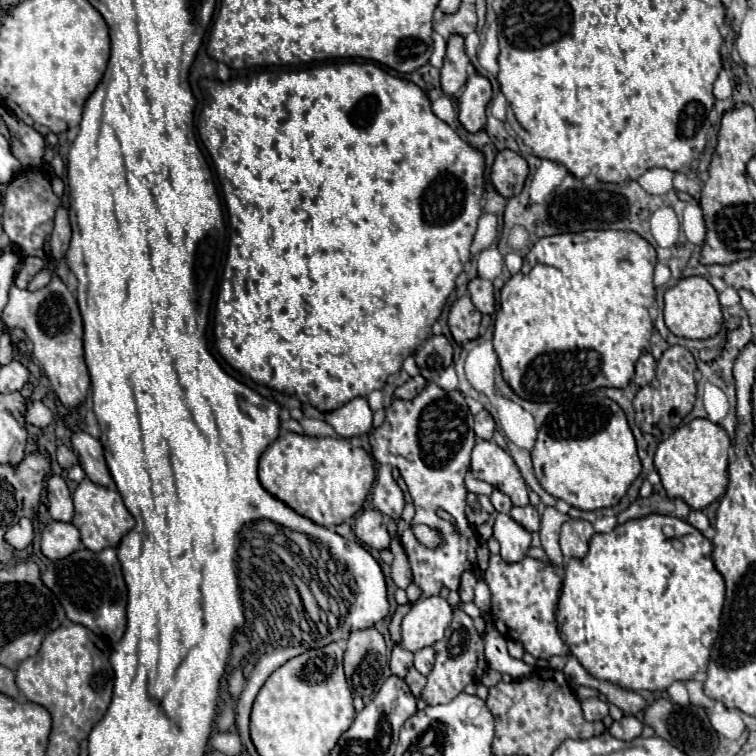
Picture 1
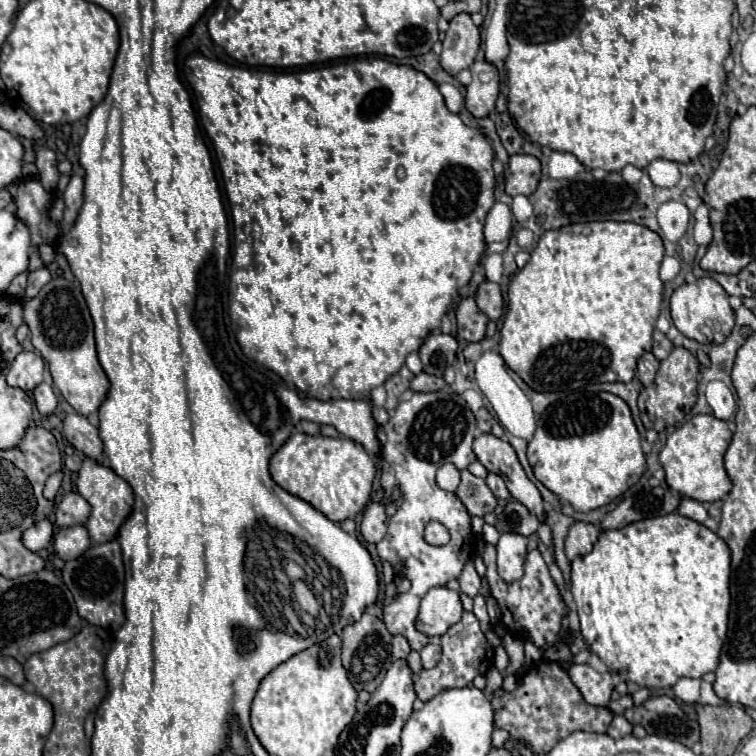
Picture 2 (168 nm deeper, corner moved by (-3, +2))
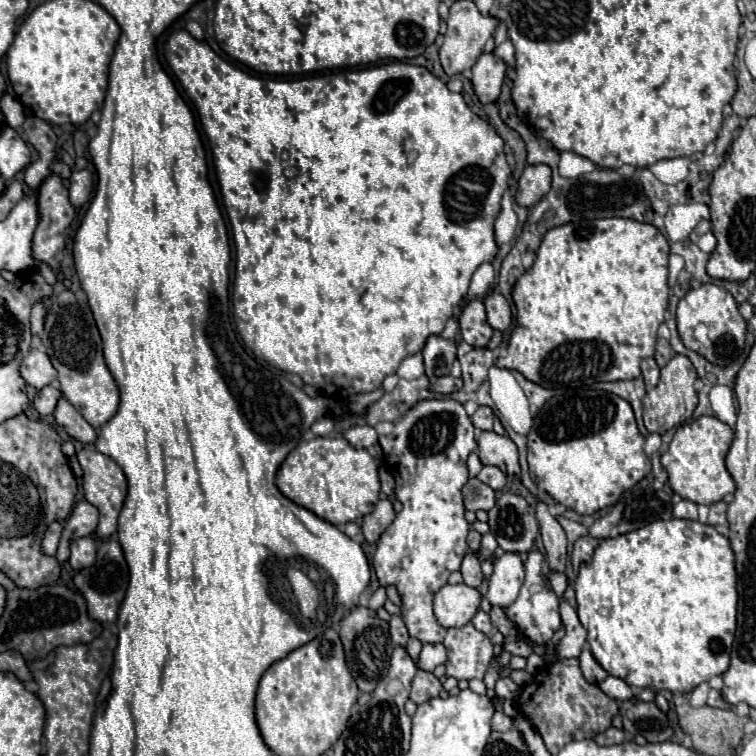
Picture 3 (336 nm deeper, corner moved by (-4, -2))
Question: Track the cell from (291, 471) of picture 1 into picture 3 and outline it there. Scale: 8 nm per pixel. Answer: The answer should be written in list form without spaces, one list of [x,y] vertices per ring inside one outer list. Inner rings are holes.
[[[318,436],[310,442],[300,442],[280,466],[276,486],[288,500],[334,526],[372,512],[380,494],[376,460],[366,450],[352,448],[342,436]]]

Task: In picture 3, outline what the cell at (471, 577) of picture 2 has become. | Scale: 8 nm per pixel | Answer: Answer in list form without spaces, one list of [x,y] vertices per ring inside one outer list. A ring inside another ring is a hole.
[[[466,554],[464,560],[462,560],[460,572],[462,572],[462,576],[464,576],[464,584],[474,586],[474,588],[480,588],[484,574],[482,574],[482,570],[480,570],[480,562],[478,562],[476,556]]]

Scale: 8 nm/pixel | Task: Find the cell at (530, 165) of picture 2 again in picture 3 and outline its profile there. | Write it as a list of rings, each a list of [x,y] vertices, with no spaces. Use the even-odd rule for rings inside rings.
[[[546,164],[526,166],[524,174],[518,180],[516,202],[524,208],[536,204],[542,196],[548,194],[550,182],[552,182],[552,170]]]

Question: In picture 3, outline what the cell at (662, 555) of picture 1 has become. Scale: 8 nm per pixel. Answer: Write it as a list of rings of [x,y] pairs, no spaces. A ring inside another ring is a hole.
[[[656,520],[640,530],[600,540],[594,558],[590,564],[582,564],[578,578],[574,582],[576,600],[578,600],[578,616],[582,626],[588,632],[588,644],[594,658],[600,666],[616,678],[622,678],[628,686],[634,688],[654,688],[654,690],[670,690],[670,692],[690,692],[700,682],[708,682],[712,676],[722,676],[730,666],[730,652],[736,632],[736,612],[738,612],[738,592],[736,592],[736,568],[734,568],[734,552],[730,548],[728,538],[724,538],[714,526],[700,524],[696,520]]]

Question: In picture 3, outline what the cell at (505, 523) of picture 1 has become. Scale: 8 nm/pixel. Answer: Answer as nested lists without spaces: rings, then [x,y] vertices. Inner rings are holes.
[[[512,552],[502,554],[494,562],[494,574],[490,578],[490,586],[486,594],[488,602],[492,606],[508,608],[516,600],[522,582],[524,582],[524,566],[518,554]]]

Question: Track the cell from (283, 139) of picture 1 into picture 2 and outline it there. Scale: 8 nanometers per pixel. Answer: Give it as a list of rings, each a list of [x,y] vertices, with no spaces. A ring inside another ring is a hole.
[[[191,56],[185,60],[185,76],[191,82],[193,94],[197,98],[197,106],[199,106],[199,120],[201,126],[205,128],[213,148],[215,148],[215,156],[223,174],[223,182],[225,182],[225,192],[229,198],[229,206],[231,206],[231,216],[233,216],[233,234],[235,234],[235,252],[233,252],[233,264],[231,264],[231,274],[229,274],[229,318],[231,318],[231,326],[235,328],[235,336],[237,342],[243,350],[243,354],[251,360],[255,360],[257,364],[265,366],[267,370],[273,370],[275,374],[279,374],[285,382],[291,382],[297,390],[305,392],[307,398],[315,398],[315,400],[333,400],[333,398],[351,398],[351,400],[367,400],[369,392],[377,386],[381,386],[387,376],[393,376],[395,372],[399,372],[399,368],[405,364],[407,354],[419,350],[419,346],[423,344],[423,340],[441,326],[441,316],[447,312],[447,306],[453,300],[453,294],[465,286],[471,280],[473,274],[473,266],[479,262],[481,254],[485,252],[485,240],[483,240],[483,222],[487,212],[491,210],[495,198],[493,198],[493,186],[495,186],[495,174],[493,174],[493,148],[491,144],[485,140],[485,136],[477,130],[477,128],[469,128],[461,122],[461,118],[457,114],[451,114],[445,108],[443,96],[437,90],[437,84],[431,82],[423,72],[413,70],[411,66],[399,66],[393,64],[389,60],[383,58],[357,58],[351,62],[339,62],[339,64],[331,64],[331,66],[321,66],[321,68],[313,68],[313,70],[303,70],[303,72],[267,72],[267,70],[247,70],[247,68],[229,68],[221,62],[213,62],[205,56]]]

